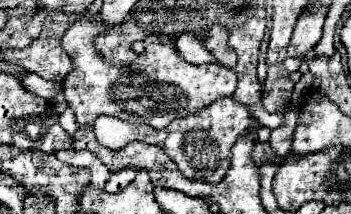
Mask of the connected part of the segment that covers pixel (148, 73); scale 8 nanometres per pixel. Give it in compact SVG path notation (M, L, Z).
M79 19L63 35L63 49L73 61L73 69L63 81L63 93L81 127L93 125L99 115L113 115L133 125L143 123L163 129L177 117L185 117L221 97L233 95L237 85L233 69L219 63L185 63L185 59L177 55L175 41L167 35L147 35L143 39L145 51L139 53L129 67L105 63L95 47L95 39L107 29L111 29L111 25L105 21Z

